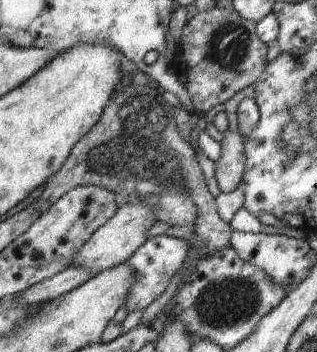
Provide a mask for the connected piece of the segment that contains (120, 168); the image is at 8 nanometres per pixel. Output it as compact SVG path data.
M129 81L117 90L96 127L73 148L61 171L49 179L43 197L34 207L44 214L69 190L81 186L104 187L119 197L143 197L157 195L171 185L187 193L193 201L197 211L194 235L203 241L208 253L213 253L229 245L231 230L217 215L214 198L207 191L193 148L175 127L172 107L160 100L160 90Z

